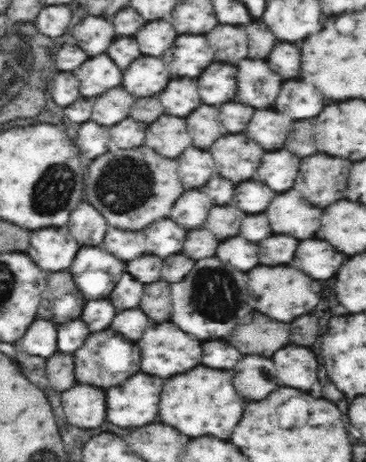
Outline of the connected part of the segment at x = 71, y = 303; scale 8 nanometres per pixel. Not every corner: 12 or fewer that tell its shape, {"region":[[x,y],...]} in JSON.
{"region":[[67,270],[47,274],[39,318],[79,318],[85,304]]}

